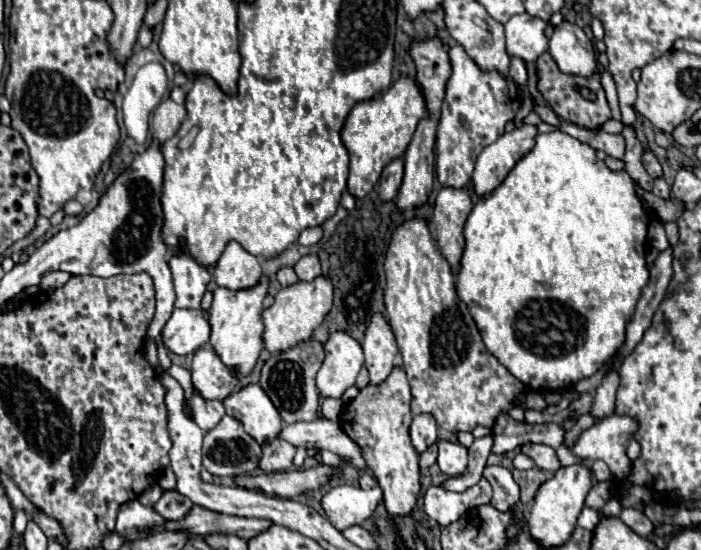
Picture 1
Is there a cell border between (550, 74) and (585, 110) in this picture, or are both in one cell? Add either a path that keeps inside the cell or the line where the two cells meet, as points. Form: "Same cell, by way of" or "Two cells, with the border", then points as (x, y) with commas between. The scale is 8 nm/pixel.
Same cell, by way of (568, 90)

